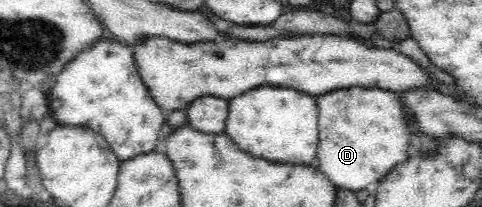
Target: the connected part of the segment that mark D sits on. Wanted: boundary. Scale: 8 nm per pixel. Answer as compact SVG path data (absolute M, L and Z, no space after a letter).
M348 87L317 96L319 110L318 130L320 144L317 150L317 169L322 171L338 189L365 190L369 184L379 183L397 164L410 158L413 152L410 125L406 123L403 103L397 93L389 90Z

